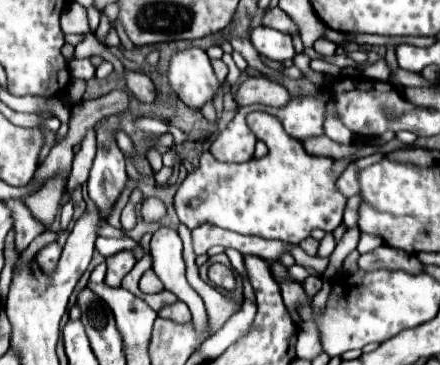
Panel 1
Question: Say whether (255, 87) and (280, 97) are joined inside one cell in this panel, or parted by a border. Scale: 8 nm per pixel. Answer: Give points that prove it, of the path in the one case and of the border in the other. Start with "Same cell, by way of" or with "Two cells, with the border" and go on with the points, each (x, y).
Same cell, by way of (268, 90)

